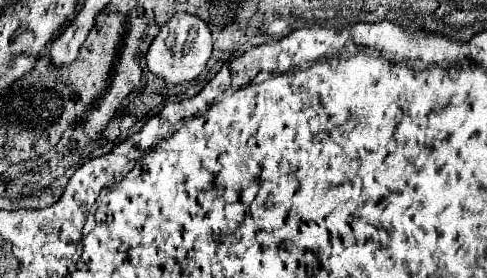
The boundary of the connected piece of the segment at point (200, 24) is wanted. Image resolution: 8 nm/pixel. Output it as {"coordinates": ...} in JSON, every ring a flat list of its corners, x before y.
{"coordinates":[[179,13,179,15,173,15,161,27,159,35,153,39,147,51,147,67,153,75,165,79,167,83,179,85,195,79,207,65,209,57,211,57,211,31,207,23,195,15]]}

